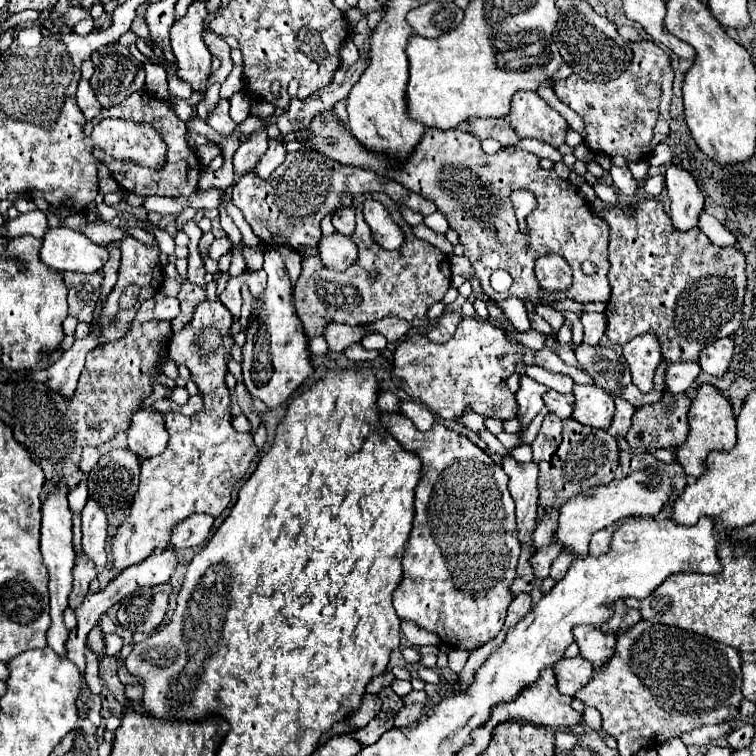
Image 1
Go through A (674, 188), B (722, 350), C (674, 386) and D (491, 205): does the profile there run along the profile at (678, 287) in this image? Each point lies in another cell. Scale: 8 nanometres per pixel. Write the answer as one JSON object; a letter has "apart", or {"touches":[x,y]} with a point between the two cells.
{"A":{"touches":[675,227]},"B":{"touches":[711,343]},"C":{"touches":[681,361]},"D":{"touches":[608,256]}}

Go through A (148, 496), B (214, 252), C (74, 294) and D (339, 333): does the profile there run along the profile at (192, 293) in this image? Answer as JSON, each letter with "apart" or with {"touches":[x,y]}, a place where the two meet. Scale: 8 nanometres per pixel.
{"A":{"touches":[190,318]},"B":"apart","C":"apart","D":"apart"}

